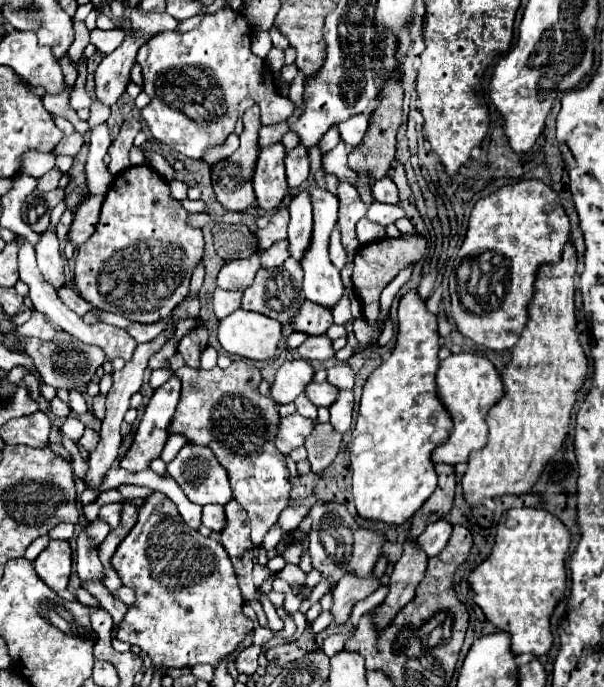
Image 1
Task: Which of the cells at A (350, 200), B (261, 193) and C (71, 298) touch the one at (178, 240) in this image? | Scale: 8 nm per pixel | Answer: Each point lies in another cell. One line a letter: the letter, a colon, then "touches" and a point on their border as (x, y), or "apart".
A: apart
B: apart
C: touches (82, 297)

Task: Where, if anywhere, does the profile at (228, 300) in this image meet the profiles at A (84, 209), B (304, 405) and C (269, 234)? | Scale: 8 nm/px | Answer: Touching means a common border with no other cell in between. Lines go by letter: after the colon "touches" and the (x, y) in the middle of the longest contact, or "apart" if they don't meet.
A: apart
B: apart
C: apart

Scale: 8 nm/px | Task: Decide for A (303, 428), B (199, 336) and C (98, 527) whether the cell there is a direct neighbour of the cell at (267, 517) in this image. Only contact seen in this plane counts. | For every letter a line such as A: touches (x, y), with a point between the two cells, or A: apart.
A: touches (276, 437)
B: touches (192, 367)
C: apart

